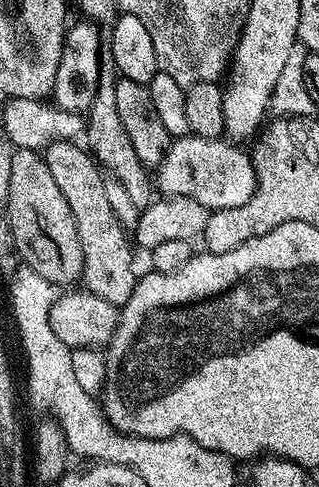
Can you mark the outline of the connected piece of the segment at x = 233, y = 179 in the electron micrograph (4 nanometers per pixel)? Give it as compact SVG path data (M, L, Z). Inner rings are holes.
M188 133L176 138L157 168L158 190L167 197L197 201L205 205L208 212L245 205L255 192L257 167L250 154L239 147L242 146L223 137L206 139Z

